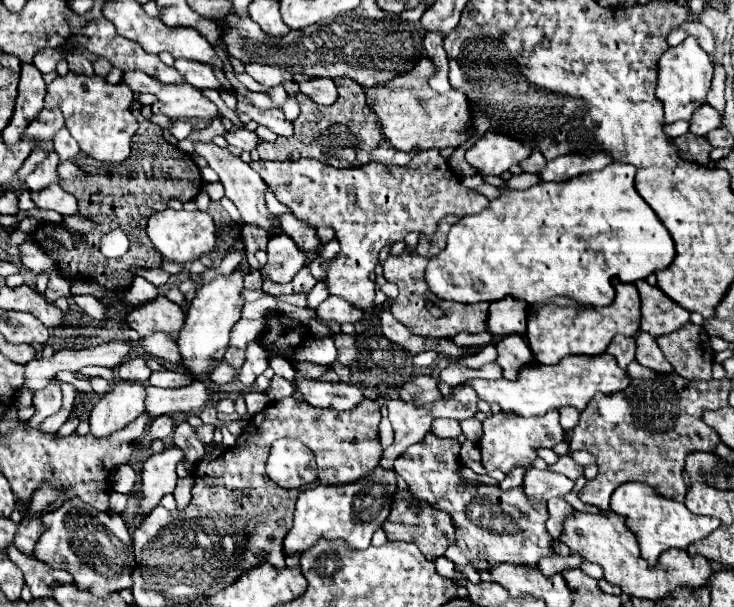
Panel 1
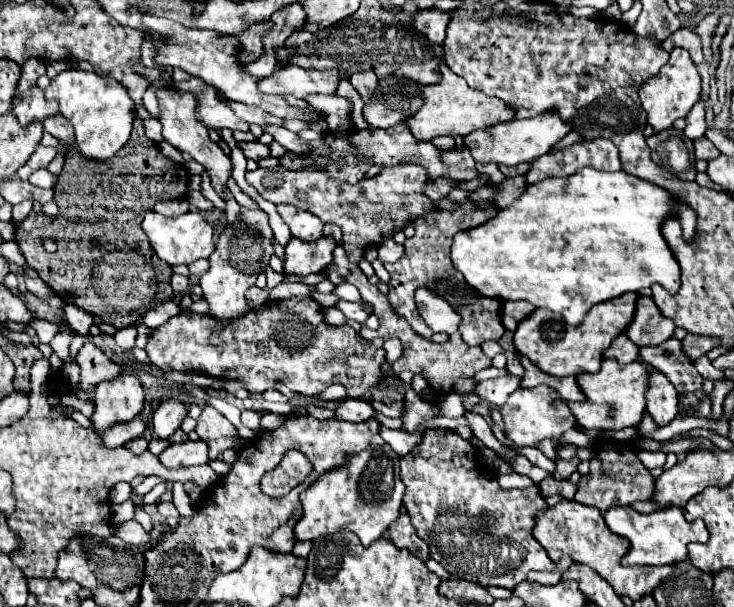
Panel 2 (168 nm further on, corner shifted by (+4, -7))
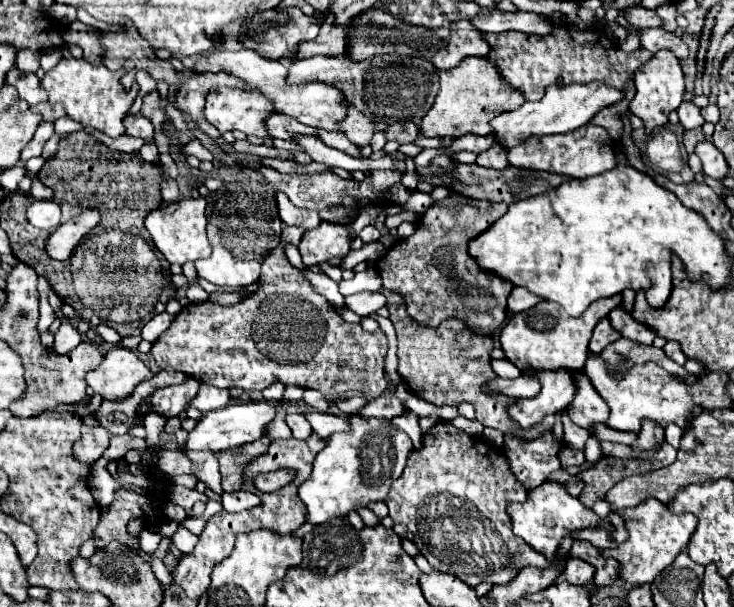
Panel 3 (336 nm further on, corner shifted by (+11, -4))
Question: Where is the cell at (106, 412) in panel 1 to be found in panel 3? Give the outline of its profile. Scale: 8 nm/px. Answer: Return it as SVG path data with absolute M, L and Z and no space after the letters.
M115 346L105 354L103 362L87 374L87 384L93 392L101 394L103 400L125 400L139 382L151 376L153 372L133 350Z

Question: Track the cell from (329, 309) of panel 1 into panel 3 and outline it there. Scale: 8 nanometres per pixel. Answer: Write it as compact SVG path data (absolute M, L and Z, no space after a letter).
M359 292L353 296L347 296L347 308L353 310L359 316L369 316L371 312L377 312L385 306L385 296L381 292Z

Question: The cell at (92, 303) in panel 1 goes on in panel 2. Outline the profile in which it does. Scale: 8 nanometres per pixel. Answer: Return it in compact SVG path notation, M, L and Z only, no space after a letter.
M124 327L124 329L118 329L116 335L114 335L116 343L120 345L120 349L124 351L130 351L134 347L134 339L136 339L136 329L134 327Z

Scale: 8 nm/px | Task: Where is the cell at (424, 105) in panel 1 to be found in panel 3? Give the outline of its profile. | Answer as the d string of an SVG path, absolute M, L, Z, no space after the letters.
M465 58L459 66L443 70L441 72L441 88L435 98L433 108L427 112L427 116L421 122L421 132L425 136L463 136L463 134L477 134L477 136L489 136L493 134L493 128L489 128L489 120L493 120L497 114L515 110L521 106L525 98L515 88L509 88L501 76L497 76L497 68L489 64L485 58Z

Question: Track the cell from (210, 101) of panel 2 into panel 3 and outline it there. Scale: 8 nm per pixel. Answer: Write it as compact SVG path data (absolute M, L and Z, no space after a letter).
M233 88L209 92L205 104L205 118L219 128L221 134L227 130L239 130L247 136L269 138L265 118L273 112L273 102L265 100L261 92L243 92Z

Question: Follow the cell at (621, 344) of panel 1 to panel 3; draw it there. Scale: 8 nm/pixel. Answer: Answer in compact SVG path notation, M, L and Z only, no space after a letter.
M603 318L593 330L593 338L589 342L589 350L593 354L601 354L601 350L607 344L611 344L613 340L619 340L619 338L621 338L621 334L617 334L617 330L613 330L613 326L609 324L609 318Z

